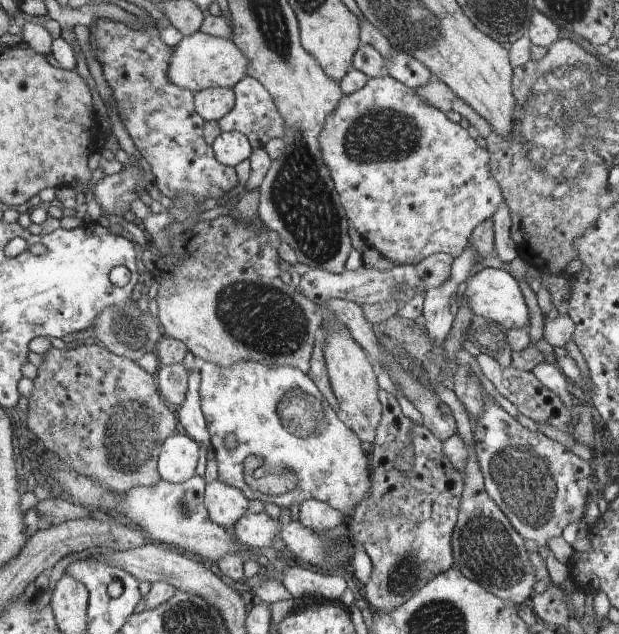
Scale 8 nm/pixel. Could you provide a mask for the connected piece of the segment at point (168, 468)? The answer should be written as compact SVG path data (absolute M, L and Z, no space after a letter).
M172 434L162 446L161 457L157 461L161 480L179 484L192 478L196 473L196 463L200 459L198 451L198 442L190 439L188 434Z

